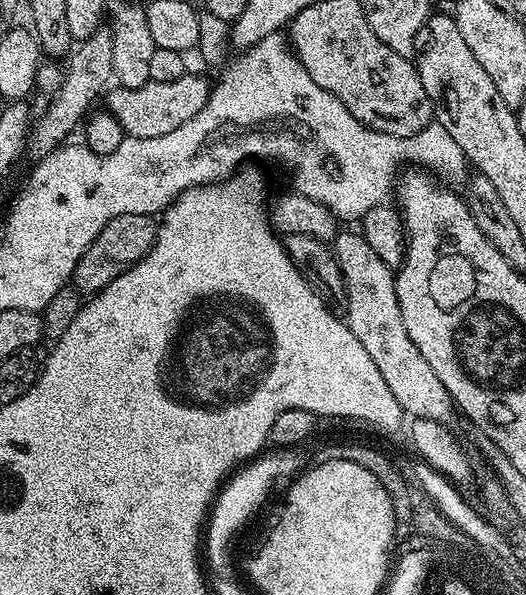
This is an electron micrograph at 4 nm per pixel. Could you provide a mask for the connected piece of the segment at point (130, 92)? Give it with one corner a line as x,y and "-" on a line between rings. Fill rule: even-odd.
184,74
173,82
157,82
148,80
145,86
136,88
112,87
106,93
106,111
115,117
115,120
123,127
126,135
133,138
161,138
161,134
169,134
177,130
185,122
205,106
205,102
211,97
212,85
207,84
203,76
191,76

